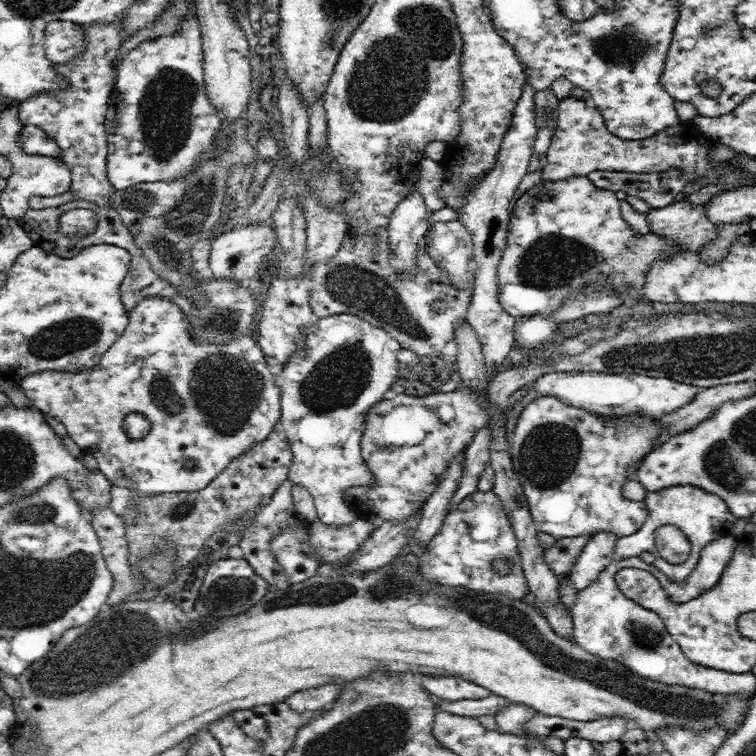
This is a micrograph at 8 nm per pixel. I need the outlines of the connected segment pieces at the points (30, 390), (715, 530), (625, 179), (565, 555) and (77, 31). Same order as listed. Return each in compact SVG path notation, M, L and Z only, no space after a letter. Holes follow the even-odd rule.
M148 296L142 298L130 312L128 326L121 335L118 336L116 342L106 350L105 354L96 367L83 372L62 372L45 371L38 372L28 376L22 380L21 390L24 391L26 397L32 401L34 408L53 416L68 431L68 436L80 447L83 455L91 455L96 458L99 469L106 475L106 478L114 484L122 488L134 488L137 494L142 496L154 496L158 494L173 494L194 492L206 488L216 476L218 476L230 460L234 460L240 456L242 452L246 452L255 444L266 441L268 436L273 432L274 425L281 417L281 395L280 388L276 385L275 376L268 370L265 354L262 352L258 342L254 341L252 334L238 336L236 340L230 340L228 344L206 344L205 342L194 342L189 335L189 322L187 316L182 311L182 305L179 301L168 300L165 296ZM134 413L140 413L151 422L150 432L147 437L135 440L129 438L124 431L122 424L126 422L128 416Z
M678 485L647 493L645 502L648 505L648 518L646 518L638 532L630 536L619 537L614 552L612 552L612 560L639 556L644 551L651 552L655 556L653 564L656 565L656 568L674 582L686 581L690 573L695 569L696 564L698 564L702 548L712 540L718 540L730 535L730 530L732 530L732 526L737 520L728 509L723 498L694 485ZM667 524L678 526L688 536L690 554L682 564L666 562L659 555L659 550L656 548L655 532L658 528Z
M678 169L660 173L595 171L587 177L596 188L606 188L614 192L623 190L627 195L644 200L652 209L662 208L674 202L674 197L679 192L682 193L687 182L685 174L684 171L678 171Z
M582 534L580 536L564 537L558 539L554 546L545 549L544 560L546 564L550 564L550 570L559 576L562 576L565 572L567 573L574 566L578 555L586 546L590 536L590 534Z
M51 21L45 29L43 48L53 64L72 62L86 46L83 26L69 21Z

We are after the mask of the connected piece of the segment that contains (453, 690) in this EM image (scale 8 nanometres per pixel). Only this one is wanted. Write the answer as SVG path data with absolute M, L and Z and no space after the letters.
M422 676L422 684L428 692L436 694L438 698L456 702L462 699L480 700L486 698L490 692L478 684L472 684L468 680L456 678L456 676Z

